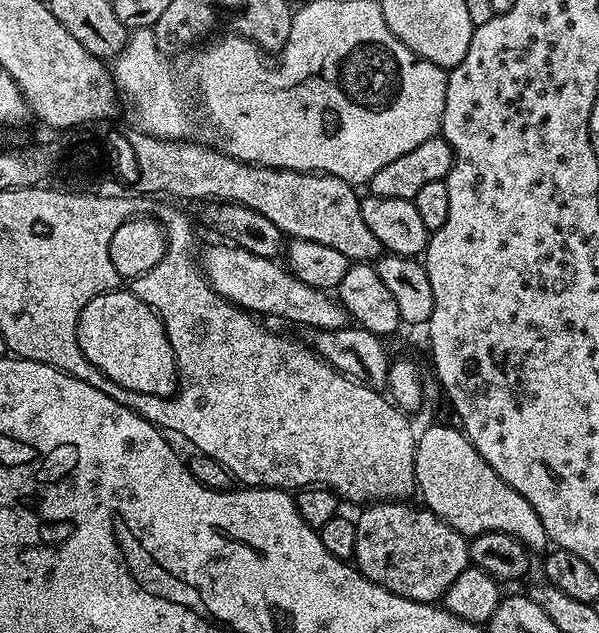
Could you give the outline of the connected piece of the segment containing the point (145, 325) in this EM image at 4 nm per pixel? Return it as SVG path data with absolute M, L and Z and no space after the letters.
M110 289L98 294L82 309L76 331L81 353L111 383L163 398L171 398L178 391L175 350L163 320L136 292Z

